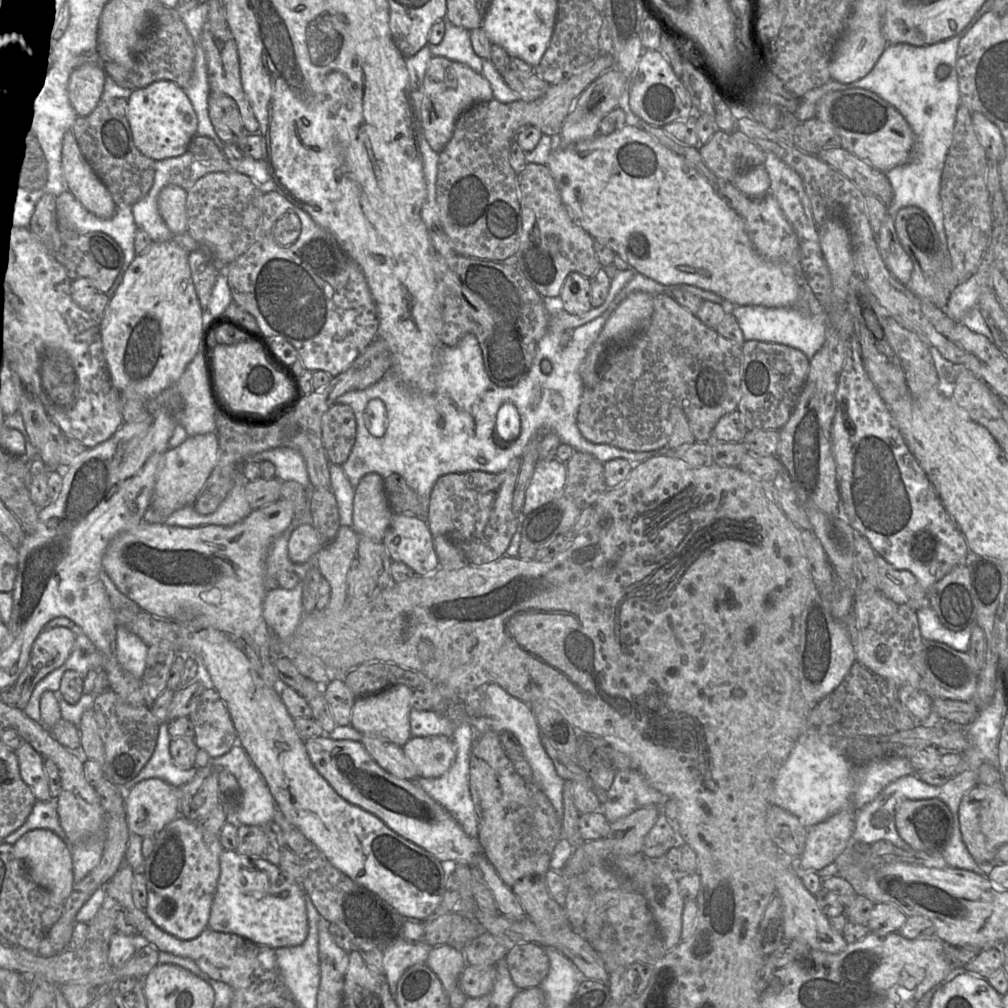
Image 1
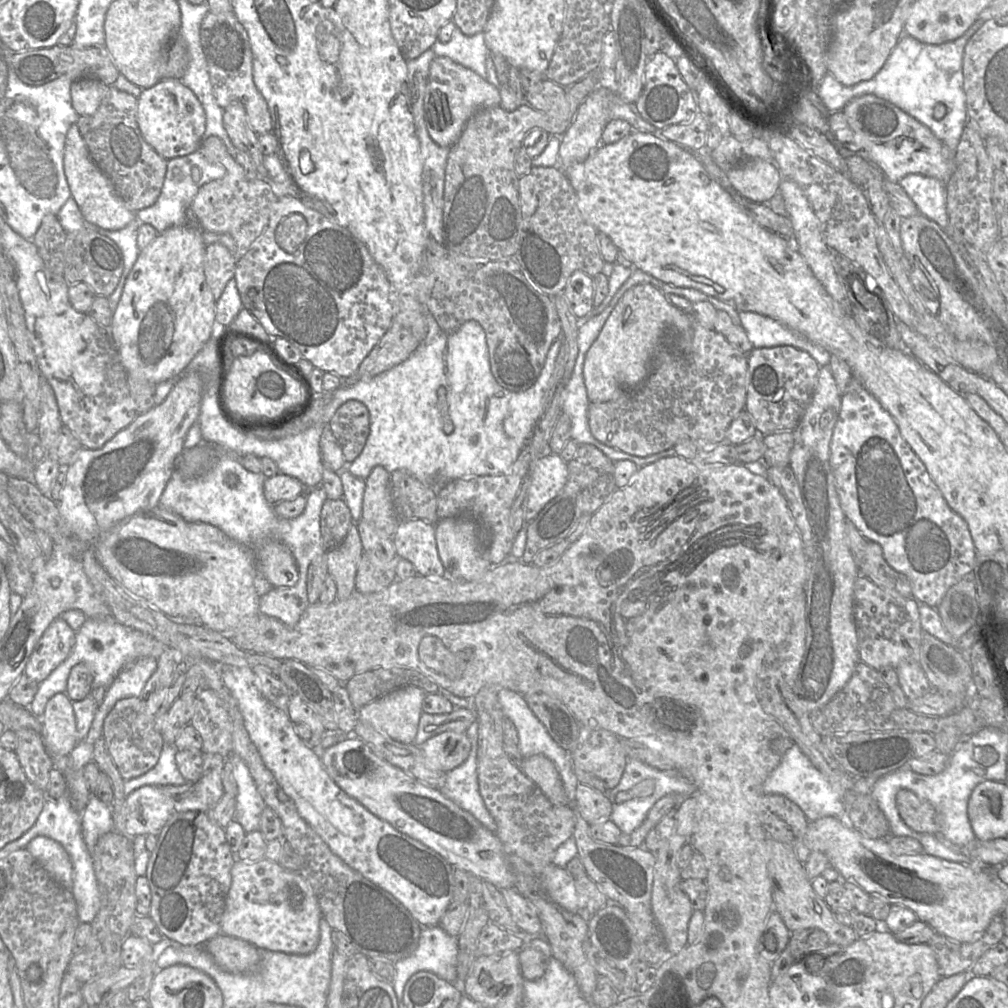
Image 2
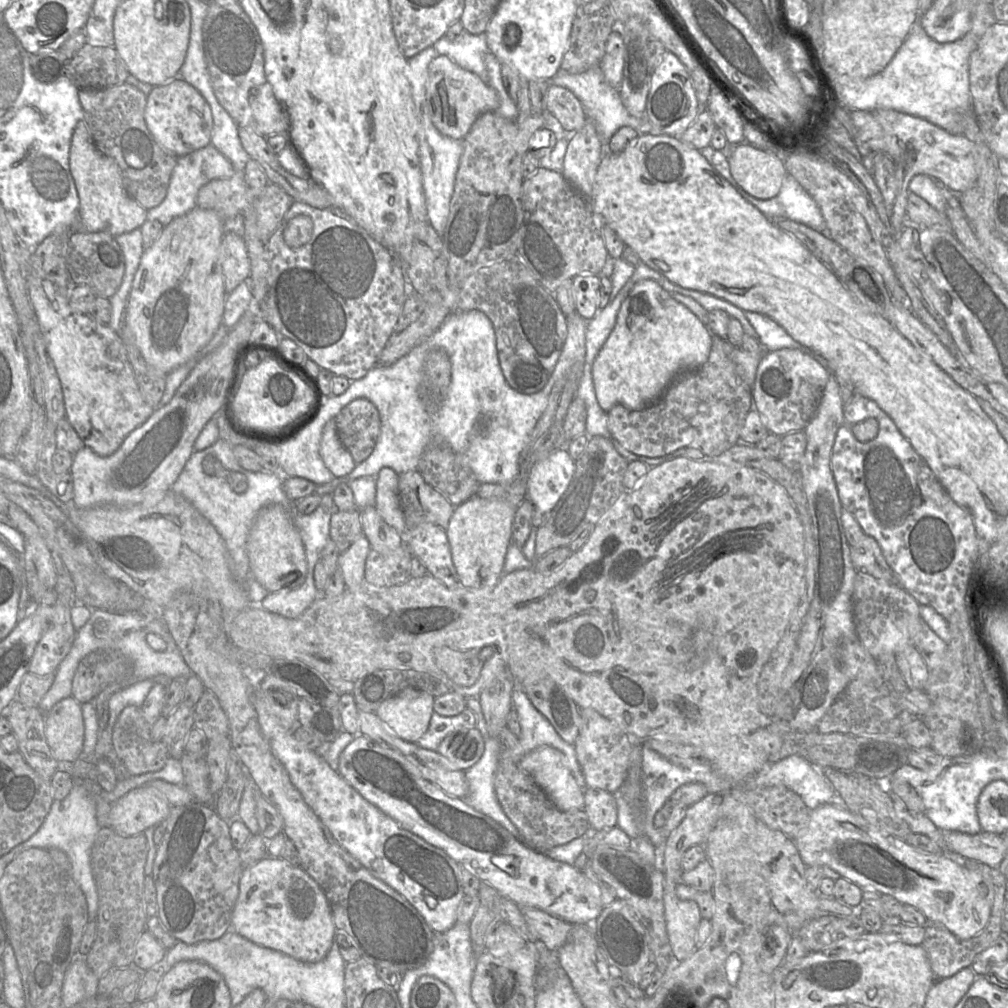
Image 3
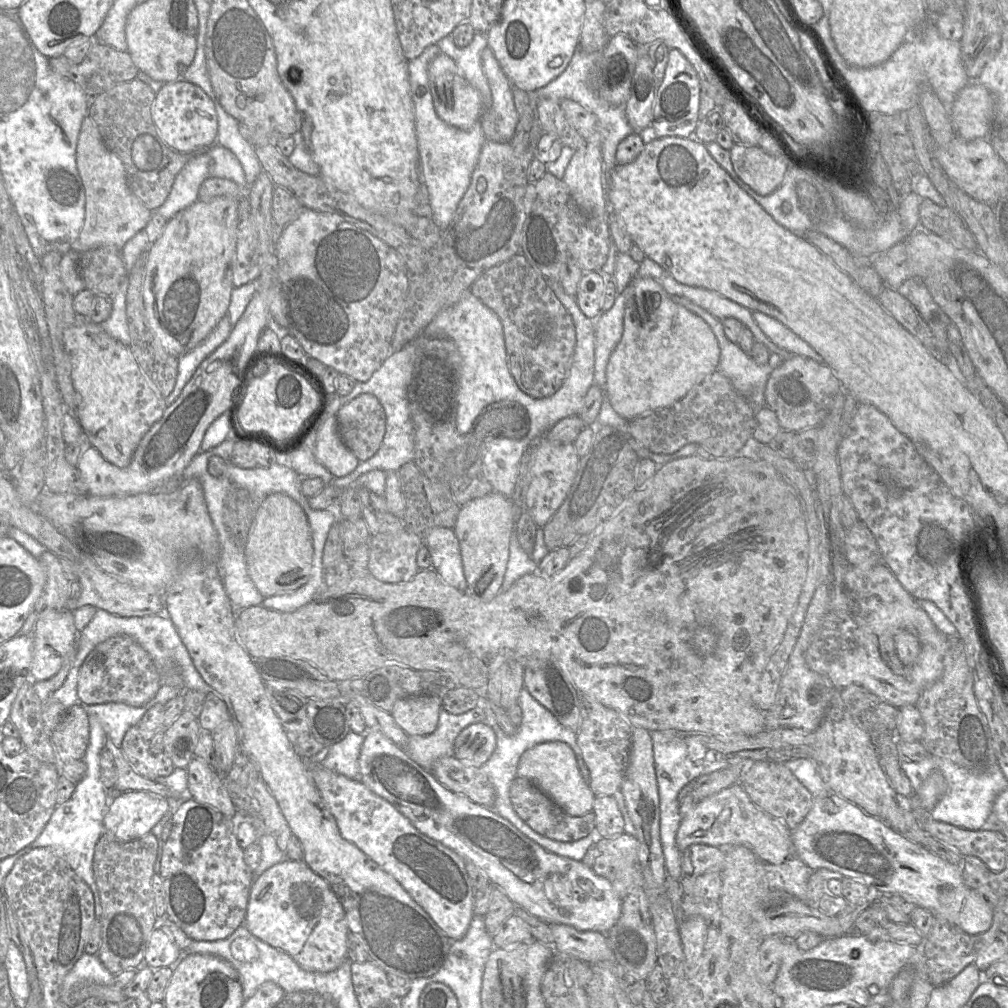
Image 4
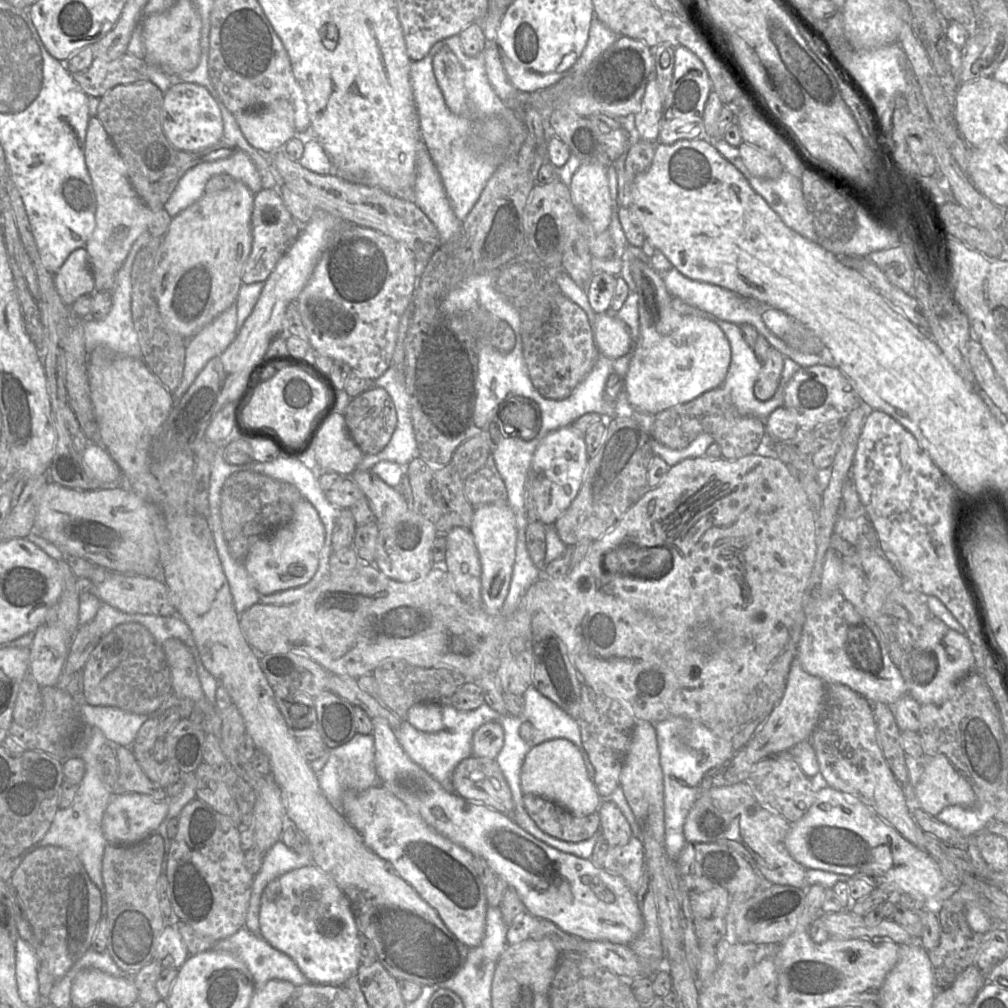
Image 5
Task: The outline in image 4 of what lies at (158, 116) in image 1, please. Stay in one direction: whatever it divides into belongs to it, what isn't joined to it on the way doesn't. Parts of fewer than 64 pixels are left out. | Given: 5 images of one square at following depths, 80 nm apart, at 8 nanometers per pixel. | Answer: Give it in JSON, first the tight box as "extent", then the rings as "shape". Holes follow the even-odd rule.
{"extent":[151,79,218,153],"shape":[[[177,79],[163,84],[151,109],[153,122],[168,146],[181,153],[197,153],[216,143],[218,119],[213,101],[197,85]]]}

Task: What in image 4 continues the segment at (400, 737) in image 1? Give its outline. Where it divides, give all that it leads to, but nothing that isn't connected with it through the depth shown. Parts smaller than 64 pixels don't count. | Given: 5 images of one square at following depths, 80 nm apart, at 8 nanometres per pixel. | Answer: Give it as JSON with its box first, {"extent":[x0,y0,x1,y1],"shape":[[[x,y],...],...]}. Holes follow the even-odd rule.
{"extent":[390,696,441,736],"shape":[[[415,696],[398,700],[390,714],[408,736],[424,736],[435,731],[441,711],[441,699]]]}

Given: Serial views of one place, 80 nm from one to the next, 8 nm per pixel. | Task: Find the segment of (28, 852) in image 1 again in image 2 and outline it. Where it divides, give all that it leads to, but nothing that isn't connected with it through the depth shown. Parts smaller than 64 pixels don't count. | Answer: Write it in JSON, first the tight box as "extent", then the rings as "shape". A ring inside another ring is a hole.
{"extent":[25,836,72,889],"shape":[[[36,836],[27,844],[25,849],[58,884],[66,889],[72,889],[72,862],[60,843],[46,836]]]}

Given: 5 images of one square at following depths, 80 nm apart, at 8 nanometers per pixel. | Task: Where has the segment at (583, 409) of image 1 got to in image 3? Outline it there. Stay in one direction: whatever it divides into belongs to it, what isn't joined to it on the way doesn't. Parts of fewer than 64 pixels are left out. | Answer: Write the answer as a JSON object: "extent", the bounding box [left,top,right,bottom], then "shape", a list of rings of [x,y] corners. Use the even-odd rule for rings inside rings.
{"extent":[607,338,752,457],"shape":[[[712,338],[712,347],[708,360],[698,369],[689,370],[679,373],[672,382],[668,385],[663,394],[653,403],[641,410],[630,410],[624,406],[616,405],[607,412],[607,427],[609,436],[613,442],[618,442],[629,452],[638,456],[646,457],[661,457],[669,455],[680,448],[694,447],[701,450],[705,457],[716,457],[728,450],[735,444],[739,443],[740,431],[744,425],[745,419],[749,411],[752,409],[752,397],[750,389],[744,384],[741,377],[738,375],[736,366],[723,349],[723,343],[718,338]]]}

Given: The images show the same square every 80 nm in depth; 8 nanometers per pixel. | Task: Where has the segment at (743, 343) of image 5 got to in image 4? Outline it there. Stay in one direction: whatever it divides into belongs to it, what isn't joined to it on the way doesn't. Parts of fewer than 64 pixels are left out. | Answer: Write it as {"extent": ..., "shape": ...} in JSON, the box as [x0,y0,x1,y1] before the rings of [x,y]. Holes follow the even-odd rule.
{"extent":[671,296,782,411],"shape":[[[671,296],[671,298],[687,310],[693,312],[694,314],[701,317],[711,328],[713,331],[720,348],[720,361],[718,369],[730,379],[732,385],[734,386],[735,390],[743,396],[752,408],[757,411],[766,406],[765,398],[764,398],[764,391],[767,384],[767,380],[771,371],[776,368],[782,360],[780,356],[775,353],[770,353],[769,362],[766,365],[760,365],[754,362],[754,360],[744,352],[736,343],[730,341],[723,329],[723,325],[720,319],[716,318],[715,316],[711,315],[705,309],[701,308],[700,306],[696,305],[695,303],[691,302],[690,300],[680,297],[680,296]]]}

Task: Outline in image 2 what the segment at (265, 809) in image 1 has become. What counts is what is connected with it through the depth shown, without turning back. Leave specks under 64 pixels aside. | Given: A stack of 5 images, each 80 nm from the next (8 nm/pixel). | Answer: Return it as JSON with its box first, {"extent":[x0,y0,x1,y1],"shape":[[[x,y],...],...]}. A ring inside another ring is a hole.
{"extent":[227,753,266,833],"shape":[[[234,753],[227,759],[232,763],[233,776],[237,783],[234,819],[241,824],[246,833],[259,830],[260,815],[266,804],[245,762]]]}

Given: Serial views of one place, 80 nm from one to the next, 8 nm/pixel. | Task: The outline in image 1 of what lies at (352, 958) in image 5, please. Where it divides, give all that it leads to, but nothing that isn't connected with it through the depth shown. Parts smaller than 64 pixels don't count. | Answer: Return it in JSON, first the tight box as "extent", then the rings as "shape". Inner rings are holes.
{"extent":[208,850,308,949],"shape":[[[224,850],[219,858],[220,874],[211,905],[208,929],[236,934],[255,944],[272,949],[301,945],[308,935],[306,894],[300,883],[289,878],[280,868],[264,857],[242,856],[236,851]]]}

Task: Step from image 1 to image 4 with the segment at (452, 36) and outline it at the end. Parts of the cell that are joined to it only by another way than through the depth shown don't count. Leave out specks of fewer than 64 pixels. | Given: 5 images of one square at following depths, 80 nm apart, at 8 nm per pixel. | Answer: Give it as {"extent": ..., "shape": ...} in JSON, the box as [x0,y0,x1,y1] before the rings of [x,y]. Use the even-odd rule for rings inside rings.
{"extent":[438,33,493,111],"shape":[[[476,33],[466,47],[455,44],[451,35],[445,36],[438,43],[440,52],[451,57],[463,72],[467,81],[479,91],[484,104],[484,111],[493,108],[492,92],[483,70],[482,52],[488,46],[485,33]]]}

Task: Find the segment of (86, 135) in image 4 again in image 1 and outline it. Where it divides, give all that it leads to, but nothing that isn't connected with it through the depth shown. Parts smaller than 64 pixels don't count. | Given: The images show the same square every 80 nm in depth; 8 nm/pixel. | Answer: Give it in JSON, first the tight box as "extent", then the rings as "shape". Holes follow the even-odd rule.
{"extent":[61,130,117,219],"shape":[[[72,130],[64,136],[61,162],[68,191],[95,216],[103,219],[112,217],[117,205],[84,158]]]}

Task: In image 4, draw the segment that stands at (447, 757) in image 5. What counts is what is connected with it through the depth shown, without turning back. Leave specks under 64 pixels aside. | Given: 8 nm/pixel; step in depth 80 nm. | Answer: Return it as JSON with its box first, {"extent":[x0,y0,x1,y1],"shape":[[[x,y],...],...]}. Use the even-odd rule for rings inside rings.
{"extent":[404,707,485,771],"shape":[[[479,707],[457,715],[442,709],[435,731],[424,736],[408,736],[404,750],[414,762],[430,771],[438,759],[453,755],[454,741],[464,728],[484,723],[485,718],[484,710]]]}

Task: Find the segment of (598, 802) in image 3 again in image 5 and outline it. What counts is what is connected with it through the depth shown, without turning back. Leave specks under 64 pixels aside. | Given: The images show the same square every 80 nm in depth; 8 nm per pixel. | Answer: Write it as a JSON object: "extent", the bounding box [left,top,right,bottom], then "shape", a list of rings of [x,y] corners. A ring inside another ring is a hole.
{"extent":[597,798,631,847],"shape":[[[609,798],[603,799],[597,810],[600,831],[610,847],[624,846],[631,839],[631,827],[621,810]]]}

